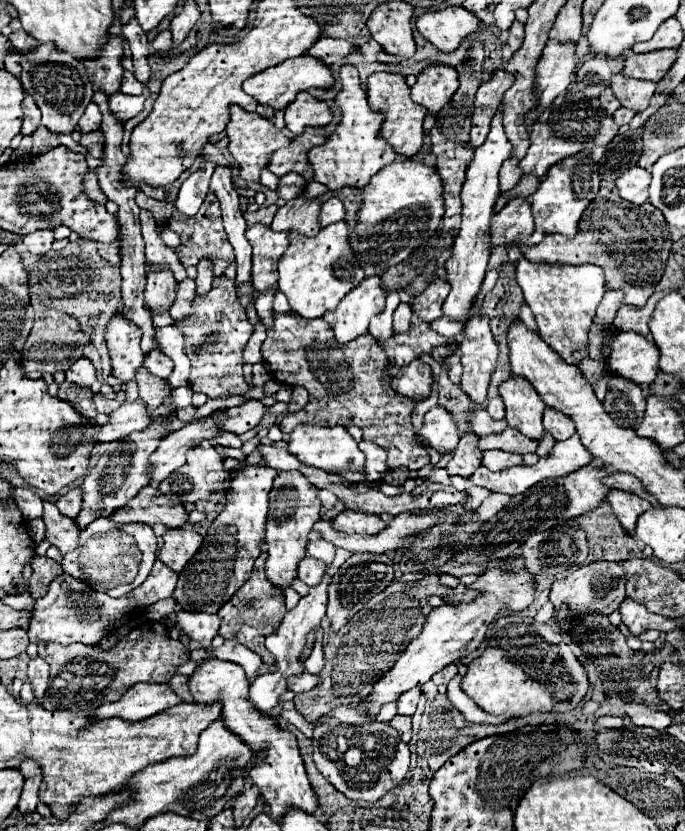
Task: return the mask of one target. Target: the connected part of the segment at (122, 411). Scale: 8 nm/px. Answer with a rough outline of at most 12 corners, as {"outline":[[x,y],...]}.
{"outline":[[126,400],[100,428],[98,442],[148,428],[146,404]]}

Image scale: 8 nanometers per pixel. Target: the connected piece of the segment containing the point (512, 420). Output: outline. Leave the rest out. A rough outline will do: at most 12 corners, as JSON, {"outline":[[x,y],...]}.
{"outline":[[522,376],[500,384],[508,426],[528,438],[544,436],[546,404]]}

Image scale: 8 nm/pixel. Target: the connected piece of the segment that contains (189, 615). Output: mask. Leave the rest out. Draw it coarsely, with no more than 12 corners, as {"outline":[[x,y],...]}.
{"outline":[[178,612],[176,624],[190,640],[210,648],[220,618],[206,612]]}

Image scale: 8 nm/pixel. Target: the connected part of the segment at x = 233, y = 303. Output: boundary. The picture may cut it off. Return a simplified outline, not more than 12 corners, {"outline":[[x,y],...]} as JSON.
{"outline":[[216,276],[176,326],[190,386],[246,394],[242,350],[254,332],[234,280]]}

